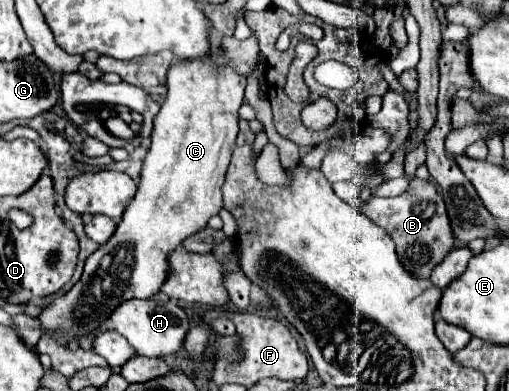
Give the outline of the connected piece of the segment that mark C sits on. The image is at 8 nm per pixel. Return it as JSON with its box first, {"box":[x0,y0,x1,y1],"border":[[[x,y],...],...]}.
{"box":[38,47,246,345],"border":[[[214,47],[214,53],[204,61],[172,65],[166,83],[168,93],[154,119],[152,145],[142,165],[142,181],[116,233],[88,257],[80,281],[38,315],[42,333],[56,329],[62,345],[98,329],[120,303],[154,297],[168,279],[170,253],[192,233],[206,229],[208,219],[224,207],[222,185],[238,135],[238,109],[244,101],[246,79],[232,67],[216,65],[214,55],[218,51]]]}

